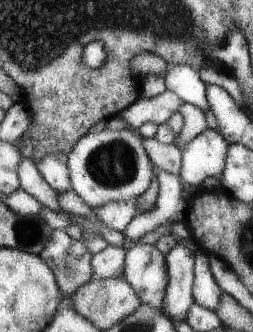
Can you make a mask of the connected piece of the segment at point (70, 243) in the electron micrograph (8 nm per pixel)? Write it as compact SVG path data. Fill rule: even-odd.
M64 228L52 229L49 239L37 255L54 274L65 303L74 289L93 276L90 266L92 254L86 250L84 243L67 235Z

